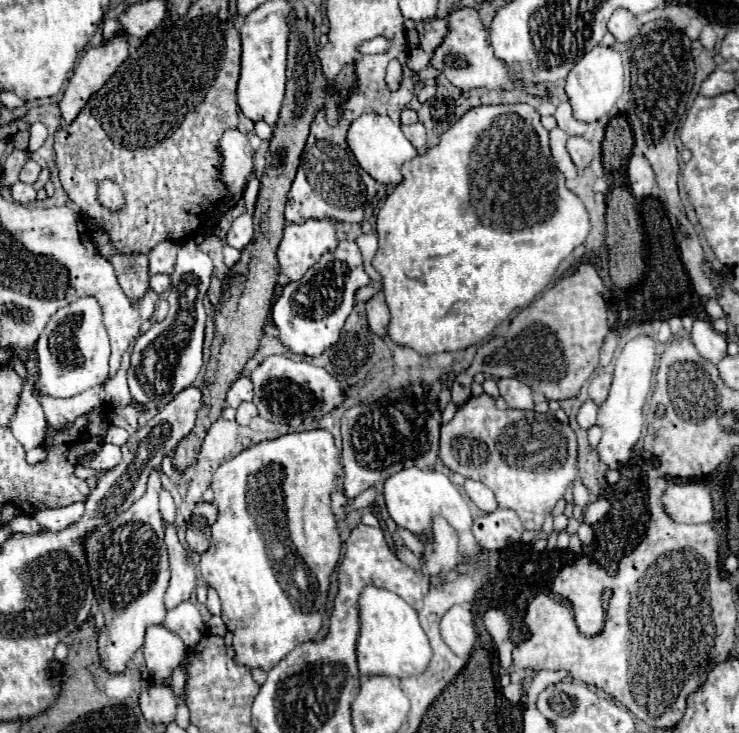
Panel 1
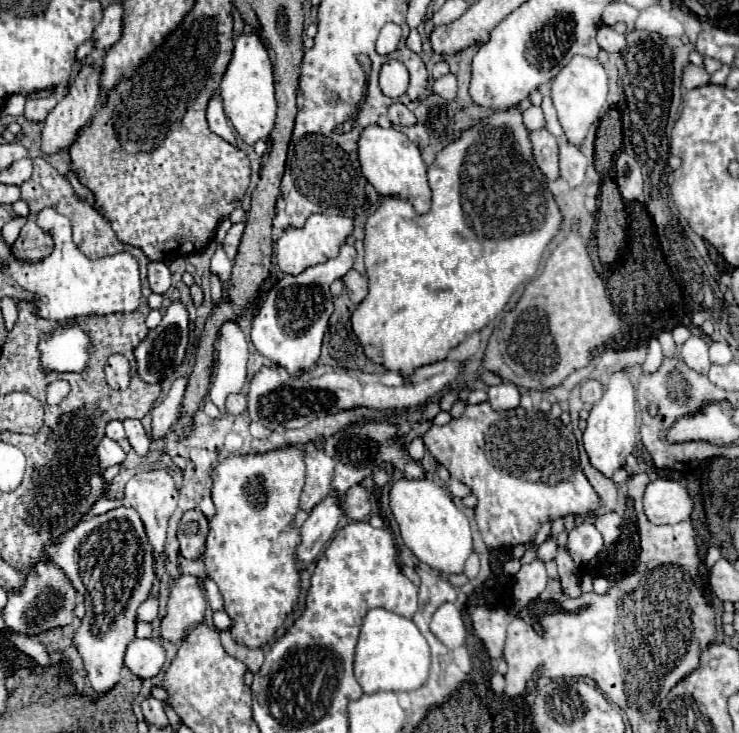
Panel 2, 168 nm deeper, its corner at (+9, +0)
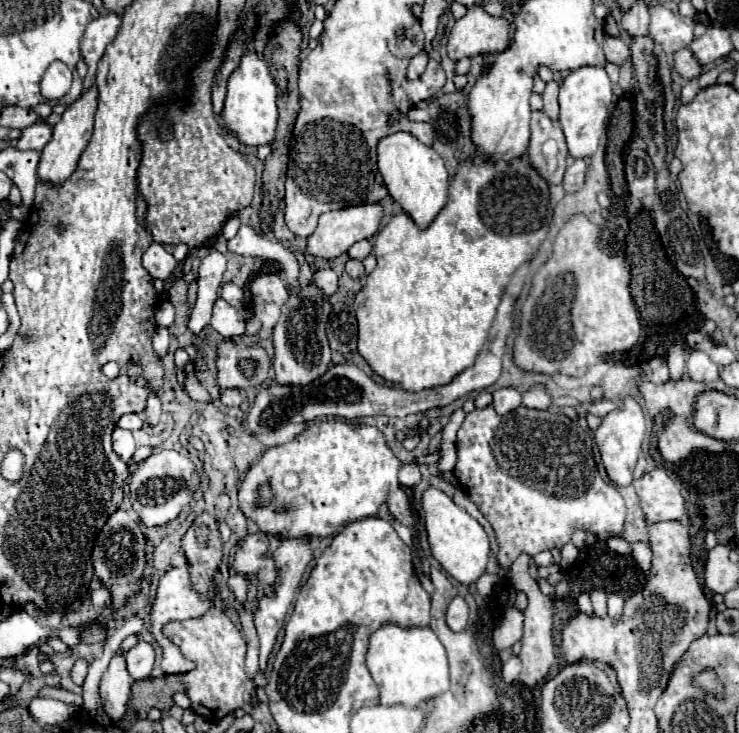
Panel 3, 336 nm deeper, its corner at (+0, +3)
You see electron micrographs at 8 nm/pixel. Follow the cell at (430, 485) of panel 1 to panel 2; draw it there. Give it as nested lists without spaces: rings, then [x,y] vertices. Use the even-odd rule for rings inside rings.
[[[429,479],[393,481],[389,503],[405,545],[417,555],[419,561],[447,575],[463,573],[465,561],[473,551],[471,527],[465,513],[455,507],[451,495],[441,485]]]

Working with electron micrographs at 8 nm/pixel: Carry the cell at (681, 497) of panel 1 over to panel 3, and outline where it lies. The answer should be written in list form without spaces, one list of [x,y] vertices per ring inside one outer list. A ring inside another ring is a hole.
[[[654,468],[632,486],[638,492],[642,512],[650,522],[680,520],[686,514],[686,504],[680,494],[680,486],[666,474],[664,468]]]

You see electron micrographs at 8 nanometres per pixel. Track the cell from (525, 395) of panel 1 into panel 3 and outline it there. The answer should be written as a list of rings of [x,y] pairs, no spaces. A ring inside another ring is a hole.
[[[500,388],[492,392],[492,396],[494,396],[492,406],[496,408],[498,414],[508,414],[522,404],[522,392],[518,392],[516,388]]]

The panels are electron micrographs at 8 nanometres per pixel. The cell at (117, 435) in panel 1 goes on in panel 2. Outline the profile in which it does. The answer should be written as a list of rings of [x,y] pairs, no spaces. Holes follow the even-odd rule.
[[[111,421],[111,423],[107,425],[107,437],[113,439],[113,441],[121,441],[121,439],[125,439],[127,435],[125,435],[123,423],[121,423],[121,421]]]

